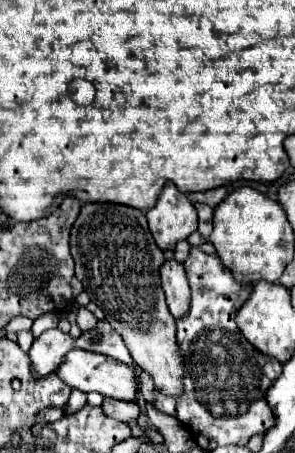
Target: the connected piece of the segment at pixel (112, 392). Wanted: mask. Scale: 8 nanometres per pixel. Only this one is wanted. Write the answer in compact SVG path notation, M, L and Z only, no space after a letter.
M73 348L65 356L57 374L61 374L61 380L65 384L69 384L71 388L77 388L77 390L83 390L83 392L99 392L99 394L115 398L115 400L137 402L137 390L139 390L137 370L133 366L117 362L109 356L103 356L103 354L97 354L97 352L85 352L81 348Z

